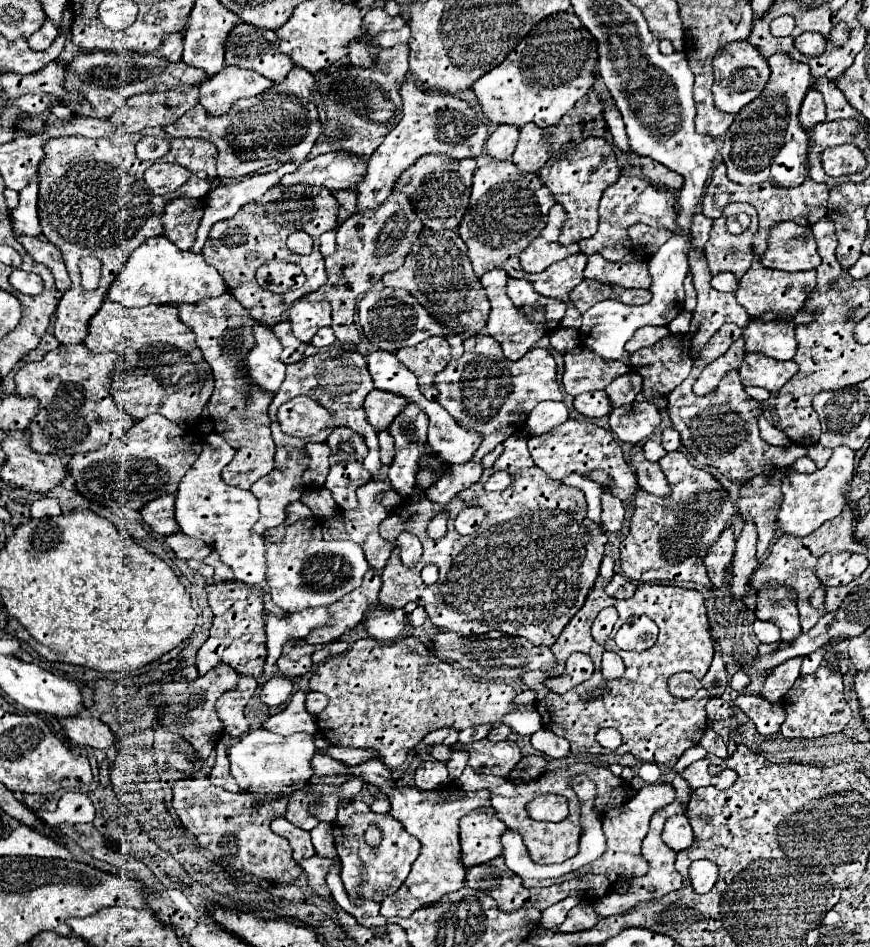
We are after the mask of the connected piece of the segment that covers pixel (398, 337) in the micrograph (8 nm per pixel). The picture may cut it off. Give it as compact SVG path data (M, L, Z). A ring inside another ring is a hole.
M370 289L360 305L358 305L358 315L360 315L360 325L362 331L366 335L366 339L370 341L372 347L382 349L382 351L390 351L396 353L402 347L412 347L422 343L428 337L450 337L454 335L454 331L446 329L444 325L438 325L438 321L434 321L434 317L430 317L430 313L426 313L426 309L422 309L422 305L416 301L414 295L406 293L404 289Z

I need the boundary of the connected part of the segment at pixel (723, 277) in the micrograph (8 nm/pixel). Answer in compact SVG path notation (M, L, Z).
M718 273L712 277L712 287L716 291L728 293L728 291L736 291L738 289L738 279L734 273Z

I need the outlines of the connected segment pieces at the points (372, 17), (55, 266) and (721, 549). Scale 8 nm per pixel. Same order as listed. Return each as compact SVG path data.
M372 7L364 15L364 27L368 29L370 35L376 35L376 33L388 31L388 29L402 29L402 25L406 25L406 19L402 15L390 17L384 11L384 7Z
M16 237L24 249L28 251L28 255L36 261L46 265L52 275L54 275L54 285L58 291L68 291L70 289L70 277L66 271L66 265L62 263L62 253L60 249L56 249L50 241L46 241L44 237Z
M726 527L722 533L720 533L720 539L716 541L714 547L710 547L706 551L706 559L704 559L704 565L708 569L708 577L710 581L716 585L716 587L722 587L724 581L726 581L726 571L730 567L730 561L734 557L734 529L732 527Z

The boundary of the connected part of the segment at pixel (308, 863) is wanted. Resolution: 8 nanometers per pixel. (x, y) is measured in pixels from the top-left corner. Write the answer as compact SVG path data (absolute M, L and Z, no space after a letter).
M310 857L310 859L302 859L300 865L304 867L306 875L308 875L308 883L310 887L320 895L324 897L328 903L334 903L332 895L328 895L328 887L326 887L326 875L328 875L328 869L336 863L340 863L340 859L324 859L324 857Z

